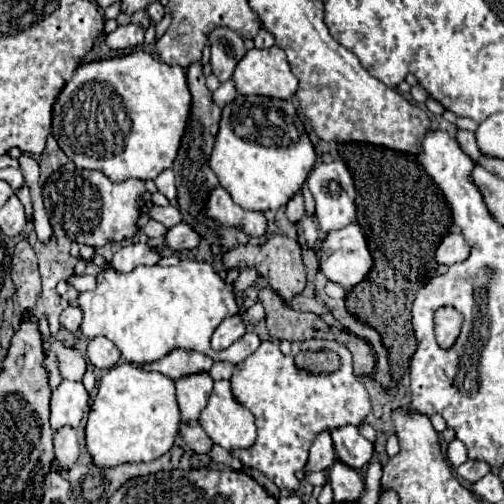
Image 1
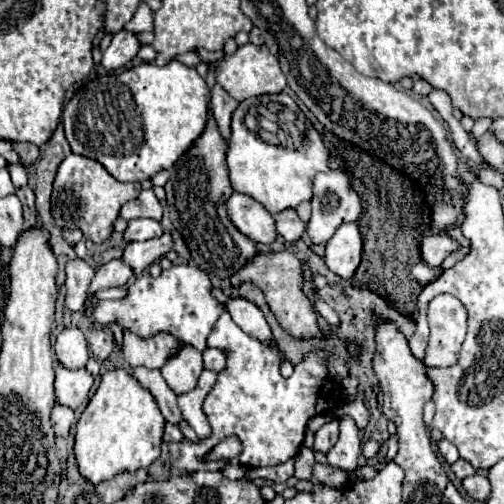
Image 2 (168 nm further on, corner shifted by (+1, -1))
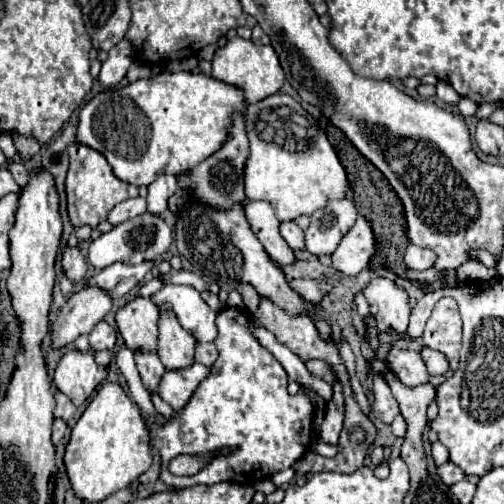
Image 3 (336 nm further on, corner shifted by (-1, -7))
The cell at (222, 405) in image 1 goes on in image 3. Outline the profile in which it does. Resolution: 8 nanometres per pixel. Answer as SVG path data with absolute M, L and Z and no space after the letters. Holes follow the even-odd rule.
M198 362L190 364L188 368L166 370L160 378L158 394L176 410L180 408L180 404L184 404L184 400L188 400L188 396L192 396L192 388L196 388L196 384L204 380L204 376L208 376L208 368Z

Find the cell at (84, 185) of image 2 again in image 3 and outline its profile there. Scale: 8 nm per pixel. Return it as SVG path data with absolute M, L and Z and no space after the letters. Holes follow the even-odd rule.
M72 142L68 146L68 154L70 154L70 170L66 176L66 194L68 194L68 216L74 226L88 224L96 228L102 220L106 220L108 212L120 200L138 196L138 188L134 184L122 182L120 178L116 178L108 160L98 150Z

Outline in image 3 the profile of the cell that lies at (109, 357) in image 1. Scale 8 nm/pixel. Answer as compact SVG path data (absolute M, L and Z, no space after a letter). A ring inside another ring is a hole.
M100 320L100 322L92 328L92 332L90 332L90 346L92 346L94 350L114 348L116 336L118 336L118 332L116 332L106 320Z

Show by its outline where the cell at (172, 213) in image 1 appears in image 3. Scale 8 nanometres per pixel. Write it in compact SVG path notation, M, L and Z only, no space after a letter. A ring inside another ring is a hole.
M136 196L136 198L128 198L128 200L116 204L114 210L110 210L106 220L110 224L120 224L120 222L132 218L132 216L138 216L140 212L146 212L146 198Z

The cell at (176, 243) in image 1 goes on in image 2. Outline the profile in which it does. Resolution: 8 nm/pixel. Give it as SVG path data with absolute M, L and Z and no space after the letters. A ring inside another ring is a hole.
M164 232L160 238L152 238L152 240L146 240L146 242L130 242L126 246L122 260L132 266L134 274L140 274L152 262L156 262L160 256L168 254L172 250L172 246L174 246L172 234Z

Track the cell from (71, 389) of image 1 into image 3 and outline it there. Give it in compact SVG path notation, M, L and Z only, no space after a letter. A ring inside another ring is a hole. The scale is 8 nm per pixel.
M70 348L54 372L54 384L64 392L76 406L84 404L94 388L106 378L106 368L98 366L94 360L94 350L74 350Z

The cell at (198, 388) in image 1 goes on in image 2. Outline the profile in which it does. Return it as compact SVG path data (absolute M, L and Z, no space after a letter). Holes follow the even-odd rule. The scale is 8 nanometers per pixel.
M182 344L182 350L162 366L162 376L166 384L174 390L174 394L188 394L198 386L198 378L202 374L202 354L192 346Z

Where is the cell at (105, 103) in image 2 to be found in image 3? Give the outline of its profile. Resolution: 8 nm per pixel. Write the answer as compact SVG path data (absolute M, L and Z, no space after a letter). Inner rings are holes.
M176 72L158 74L146 80L136 80L124 88L114 88L98 94L80 110L80 124L76 140L96 148L106 156L114 174L134 186L148 186L160 174L180 174L198 166L202 160L212 156L228 140L230 116L234 112L246 114L246 96L240 88L220 82L212 76Z

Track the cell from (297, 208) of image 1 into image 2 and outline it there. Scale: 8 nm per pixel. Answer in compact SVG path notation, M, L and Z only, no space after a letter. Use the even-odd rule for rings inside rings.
M286 208L286 210L278 212L274 216L274 220L276 220L278 234L284 236L284 240L288 240L288 242L298 240L304 234L304 230L306 230L306 224L298 218L298 214L296 214L294 208Z

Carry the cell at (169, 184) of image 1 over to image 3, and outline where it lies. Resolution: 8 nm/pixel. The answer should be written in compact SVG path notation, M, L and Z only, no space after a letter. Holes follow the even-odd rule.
M170 174L158 176L150 186L148 186L148 212L152 214L162 214L168 208L168 198L176 190L176 178Z

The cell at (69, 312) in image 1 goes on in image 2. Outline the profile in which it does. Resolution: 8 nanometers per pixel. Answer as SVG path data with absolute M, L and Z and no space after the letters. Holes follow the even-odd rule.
M76 258L66 266L66 310L84 312L84 304L88 298L88 286L94 278L94 268L84 260Z

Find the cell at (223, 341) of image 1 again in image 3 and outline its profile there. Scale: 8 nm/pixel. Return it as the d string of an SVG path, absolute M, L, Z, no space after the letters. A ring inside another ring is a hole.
M224 308L216 316L216 326L218 336L214 344L218 348L218 360L212 364L210 376L198 384L186 406L168 418L166 424L156 424L152 416L144 416L150 442L162 458L160 480L174 490L194 484L210 486L234 480L234 476L254 482L290 468L310 448L314 408L304 392L296 396L288 394L286 370L250 332L250 312L246 308ZM178 454L212 454L212 460L198 474L178 478L168 472L170 460Z

